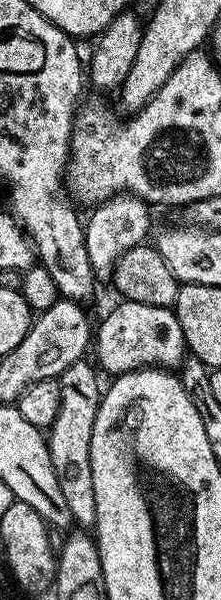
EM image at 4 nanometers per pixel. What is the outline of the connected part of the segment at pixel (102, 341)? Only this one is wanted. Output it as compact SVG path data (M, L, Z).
M120 300L116 309L107 313L103 322L98 322L93 349L99 352L97 365L104 374L132 373L134 369L166 369L175 371L182 366L187 353L187 344L181 331L174 308L149 307L149 303L133 303Z

